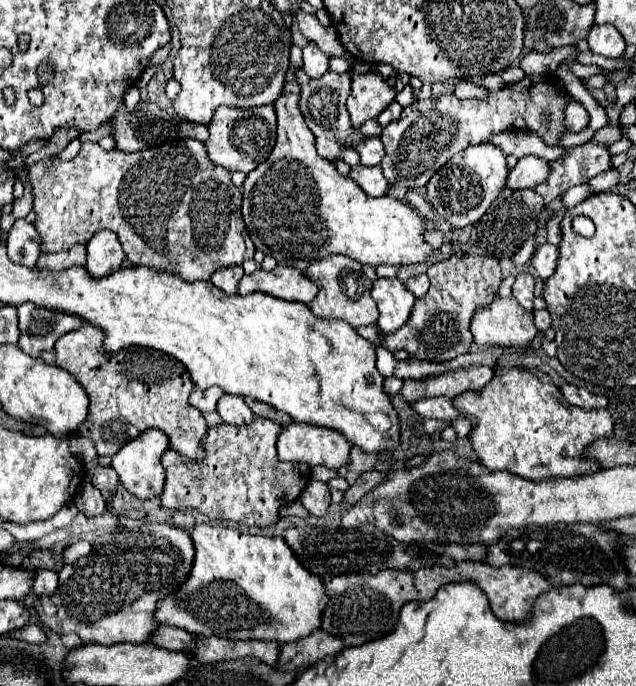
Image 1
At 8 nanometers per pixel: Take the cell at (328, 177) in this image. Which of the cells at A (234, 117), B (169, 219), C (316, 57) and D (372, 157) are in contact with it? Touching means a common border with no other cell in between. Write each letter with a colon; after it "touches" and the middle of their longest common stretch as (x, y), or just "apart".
A: touches (266, 158)
B: touches (244, 221)
C: touches (302, 58)
D: apart

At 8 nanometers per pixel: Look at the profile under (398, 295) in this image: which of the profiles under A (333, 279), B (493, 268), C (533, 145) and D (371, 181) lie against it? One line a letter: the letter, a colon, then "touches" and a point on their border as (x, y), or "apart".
A: touches (374, 302)
B: touches (404, 322)
C: apart
D: apart

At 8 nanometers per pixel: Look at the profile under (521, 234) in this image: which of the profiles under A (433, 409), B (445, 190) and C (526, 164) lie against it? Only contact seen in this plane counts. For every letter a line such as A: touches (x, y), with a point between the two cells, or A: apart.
A: apart
B: touches (490, 204)
C: touches (518, 189)

